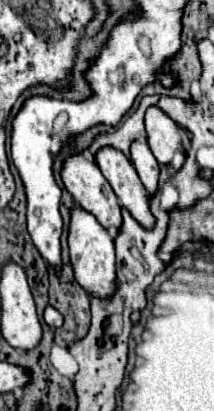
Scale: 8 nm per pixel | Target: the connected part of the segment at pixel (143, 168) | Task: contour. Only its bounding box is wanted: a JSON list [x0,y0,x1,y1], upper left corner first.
[131,140,159,196]

